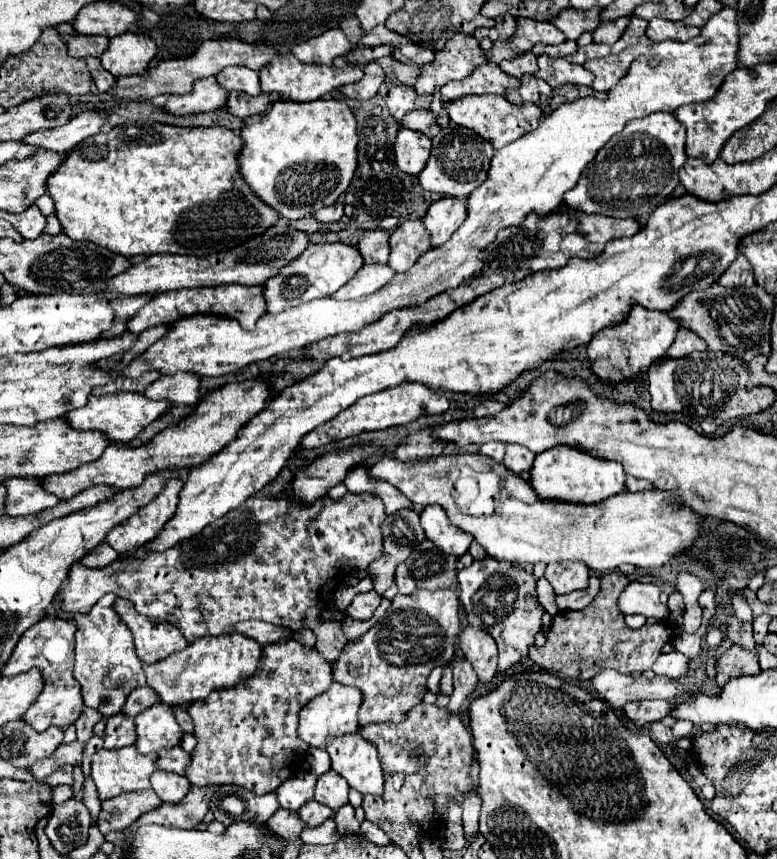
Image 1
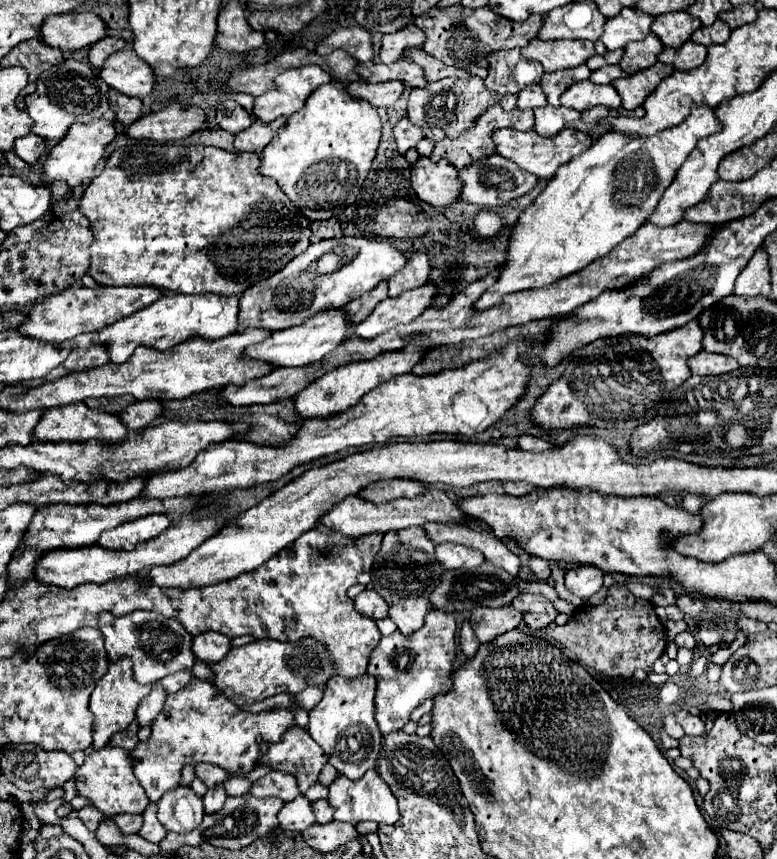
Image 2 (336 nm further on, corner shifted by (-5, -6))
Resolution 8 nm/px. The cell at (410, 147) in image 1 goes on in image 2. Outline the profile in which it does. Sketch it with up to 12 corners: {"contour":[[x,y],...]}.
{"contour":[[420,158],[412,190],[434,208],[460,196],[458,172],[448,160]]}

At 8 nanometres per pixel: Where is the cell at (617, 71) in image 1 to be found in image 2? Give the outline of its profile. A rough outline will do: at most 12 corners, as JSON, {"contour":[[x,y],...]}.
{"contour":[[656,64],[614,80],[622,108],[634,110],[674,72]]}

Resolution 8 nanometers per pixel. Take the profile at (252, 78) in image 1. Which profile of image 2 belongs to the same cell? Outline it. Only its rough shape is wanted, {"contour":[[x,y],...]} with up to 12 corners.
{"contour":[[242,106],[218,108],[216,122],[222,130],[238,134],[252,124]]}

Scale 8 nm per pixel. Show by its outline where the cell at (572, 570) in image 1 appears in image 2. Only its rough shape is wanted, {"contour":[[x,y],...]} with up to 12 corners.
{"contour":[[574,566],[566,588],[588,600],[602,588],[596,566]]}

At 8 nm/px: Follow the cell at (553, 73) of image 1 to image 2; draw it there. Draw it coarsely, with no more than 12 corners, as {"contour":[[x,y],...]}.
{"contour":[[590,80],[572,84],[562,94],[562,106],[578,112],[604,104],[620,108],[612,84]]}

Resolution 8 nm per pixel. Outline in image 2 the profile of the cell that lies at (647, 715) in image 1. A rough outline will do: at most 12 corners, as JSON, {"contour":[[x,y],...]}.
{"contour":[[678,714],[678,722],[690,736],[704,736],[706,724],[700,716]]}

